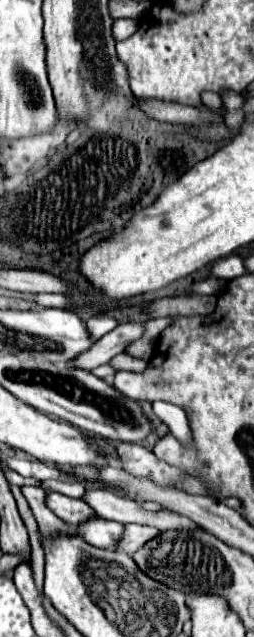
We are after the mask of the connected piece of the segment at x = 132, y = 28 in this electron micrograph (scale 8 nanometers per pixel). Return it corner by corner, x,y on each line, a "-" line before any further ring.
117,19
113,23
113,37
117,37
115,41
123,41
127,37
131,37
137,31
137,23
133,19

